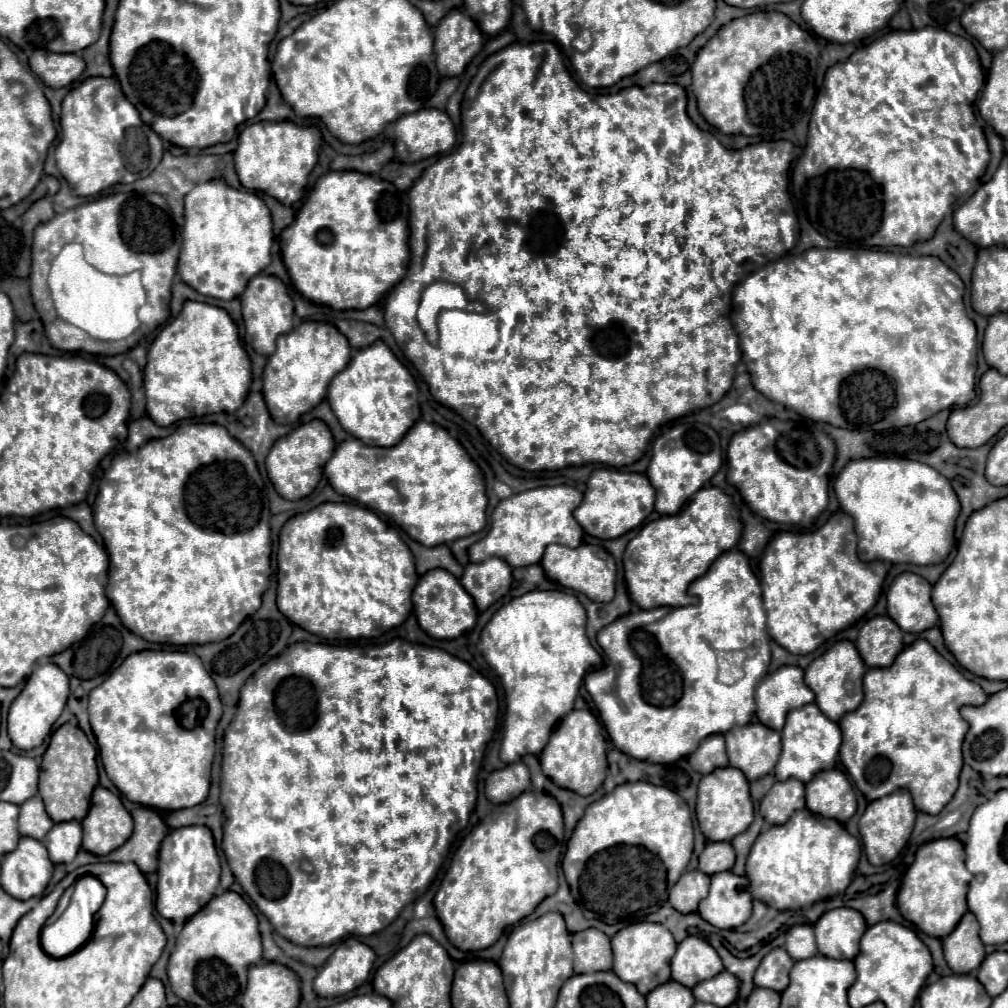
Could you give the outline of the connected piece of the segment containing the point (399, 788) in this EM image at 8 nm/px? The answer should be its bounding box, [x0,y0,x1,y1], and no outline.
[221,639,497,947]

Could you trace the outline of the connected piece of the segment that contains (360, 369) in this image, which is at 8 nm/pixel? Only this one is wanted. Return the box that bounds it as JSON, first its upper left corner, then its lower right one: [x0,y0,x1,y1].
[329,341,421,447]

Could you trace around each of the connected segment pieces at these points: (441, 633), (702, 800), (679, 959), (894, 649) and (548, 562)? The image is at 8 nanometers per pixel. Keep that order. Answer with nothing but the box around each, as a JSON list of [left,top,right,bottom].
[[413,569,477,639],[697,767,753,841],[671,937,723,989],[855,617,903,667],[541,545,615,603]]

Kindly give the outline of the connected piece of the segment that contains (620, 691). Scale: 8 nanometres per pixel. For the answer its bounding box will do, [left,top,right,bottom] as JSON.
[585,551,775,765]

